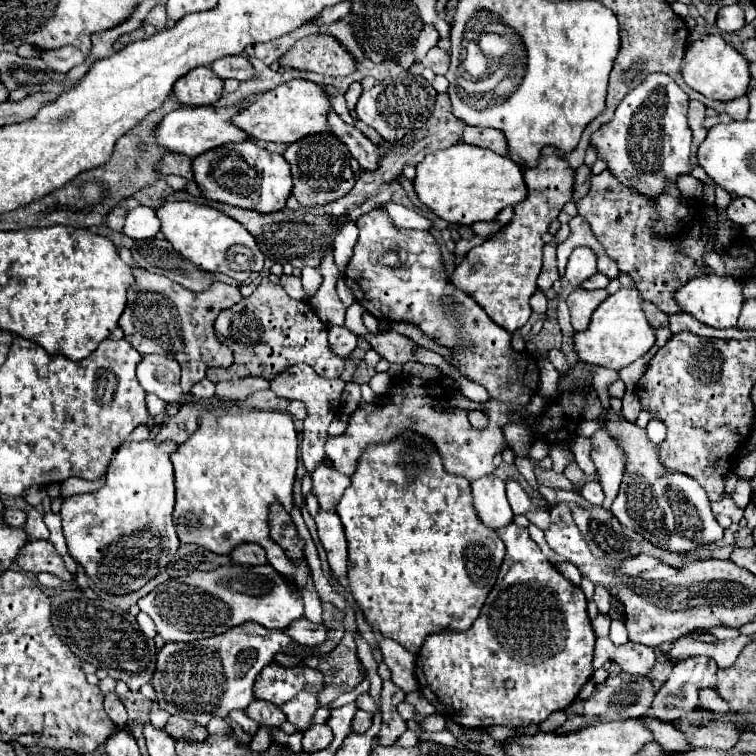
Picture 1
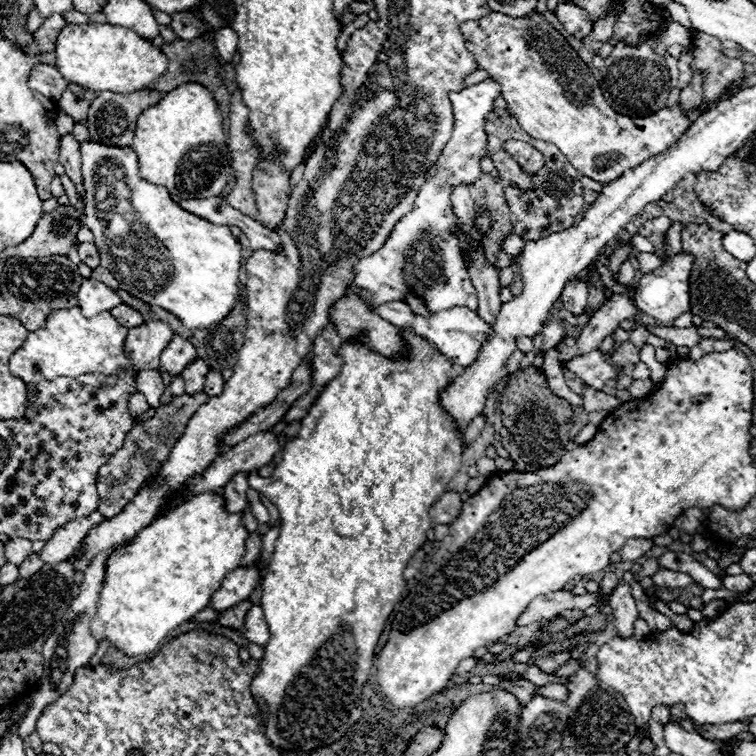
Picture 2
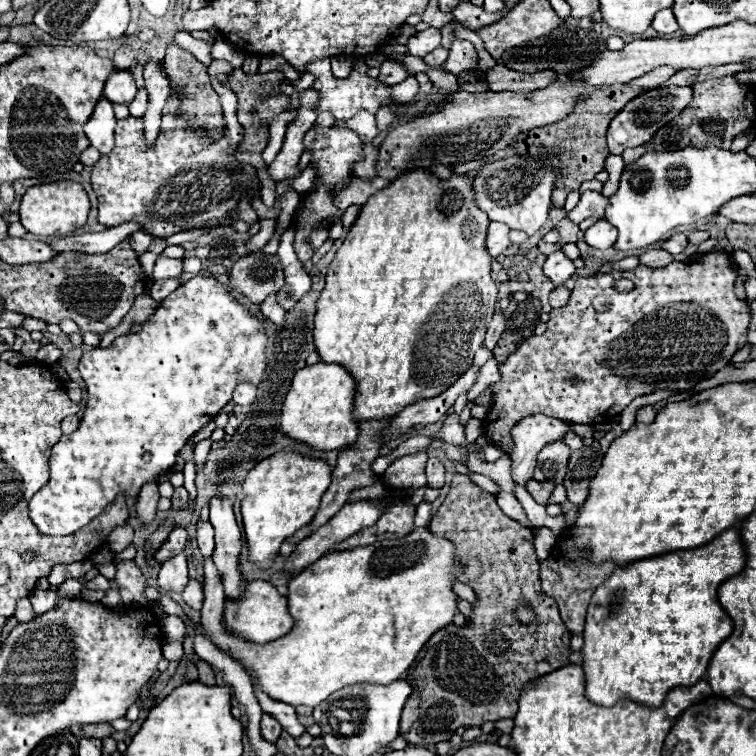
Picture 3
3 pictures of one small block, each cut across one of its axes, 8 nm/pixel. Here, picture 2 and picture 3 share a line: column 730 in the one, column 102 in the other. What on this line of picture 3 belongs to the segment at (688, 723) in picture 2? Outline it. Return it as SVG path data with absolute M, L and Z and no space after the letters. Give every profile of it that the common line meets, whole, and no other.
M90 724L90 726L72 726L70 728L78 738L108 738L114 728L110 724Z

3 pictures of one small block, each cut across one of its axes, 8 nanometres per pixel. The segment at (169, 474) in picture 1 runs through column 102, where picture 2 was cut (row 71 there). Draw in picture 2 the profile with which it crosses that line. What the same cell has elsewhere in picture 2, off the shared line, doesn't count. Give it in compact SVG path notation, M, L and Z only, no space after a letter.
M536 10L522 18L490 12L482 20L472 20L466 26L462 26L462 36L478 68L486 70L488 78L500 84L500 96L506 100L510 116L518 120L522 130L526 130L526 134L530 134L536 140L556 144L558 150L578 172L602 184L620 178L624 170L636 168L644 160L668 150L688 130L688 126L692 124L692 116L708 110L708 106L702 104L698 110L684 112L676 104L672 108L662 108L646 118L626 118L614 112L584 60L574 52L566 38Z

